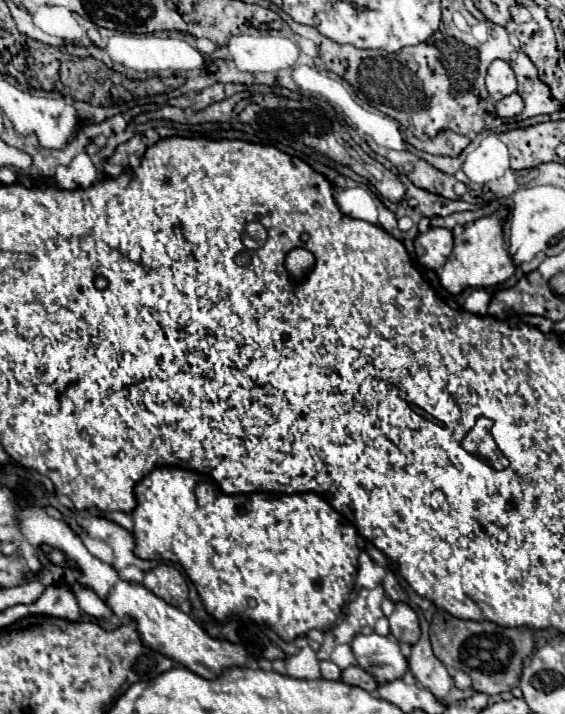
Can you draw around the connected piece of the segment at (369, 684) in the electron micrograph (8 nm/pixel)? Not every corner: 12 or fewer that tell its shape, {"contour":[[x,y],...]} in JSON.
{"contour":[[360,667],[342,671],[342,681],[364,691],[376,691],[378,683]]}

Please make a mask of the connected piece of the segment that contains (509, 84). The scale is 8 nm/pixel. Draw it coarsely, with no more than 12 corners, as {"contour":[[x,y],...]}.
{"contour":[[492,61],[486,89],[494,101],[516,91],[514,71],[506,61]]}

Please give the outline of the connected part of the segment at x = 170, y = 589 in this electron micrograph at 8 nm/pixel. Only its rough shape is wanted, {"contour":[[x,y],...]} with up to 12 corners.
{"contour":[[158,565],[142,585],[178,607],[188,601],[184,575],[172,565]]}

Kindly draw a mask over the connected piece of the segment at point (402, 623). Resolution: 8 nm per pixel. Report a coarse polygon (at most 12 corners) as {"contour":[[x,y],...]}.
{"contour":[[396,603],[388,617],[390,633],[414,645],[420,639],[418,615]]}

